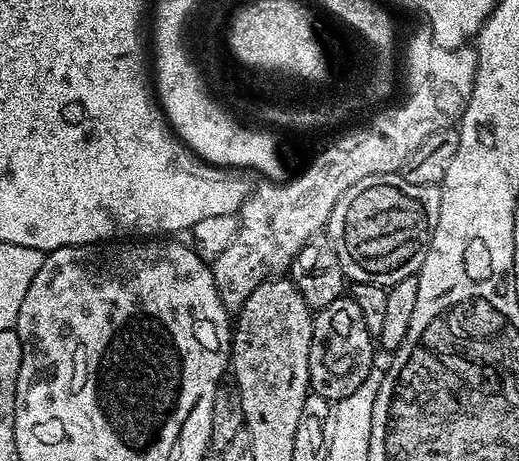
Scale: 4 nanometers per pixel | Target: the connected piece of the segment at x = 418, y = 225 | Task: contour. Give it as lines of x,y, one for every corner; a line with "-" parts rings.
400,173
370,175
366,179
358,179
358,183
338,199
326,226
326,237
334,247
338,263
342,263
342,271
349,282
391,287
402,279
419,274
434,227
438,227
439,210
440,191
437,186
406,183

